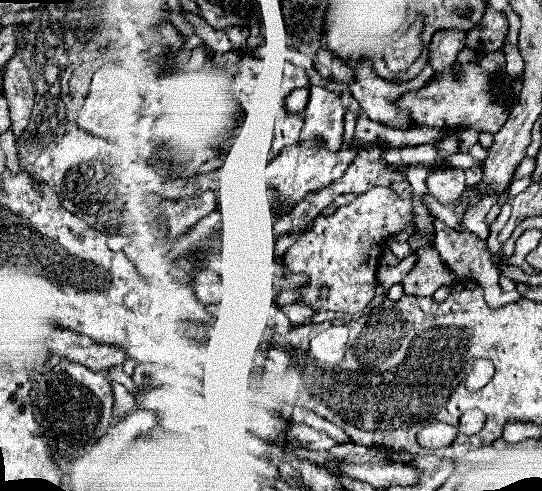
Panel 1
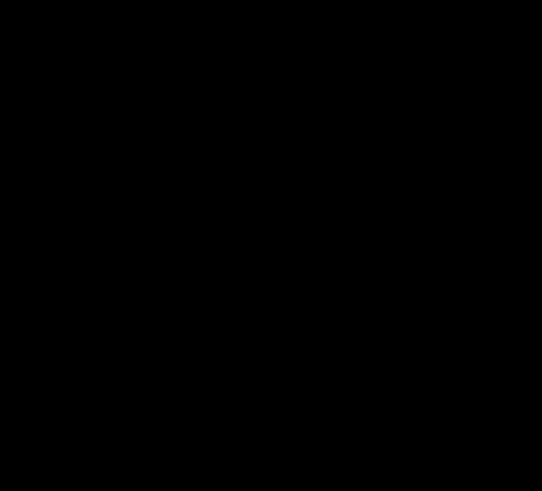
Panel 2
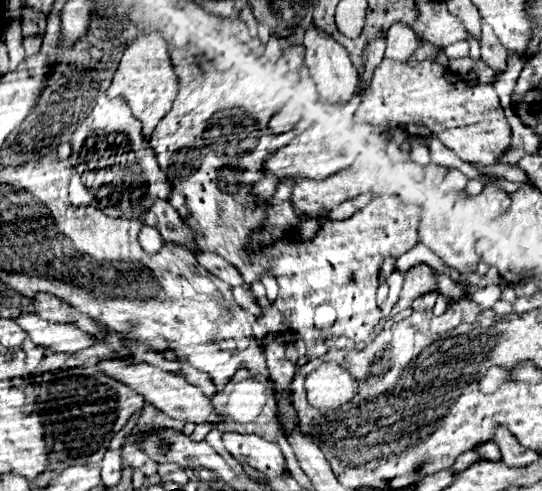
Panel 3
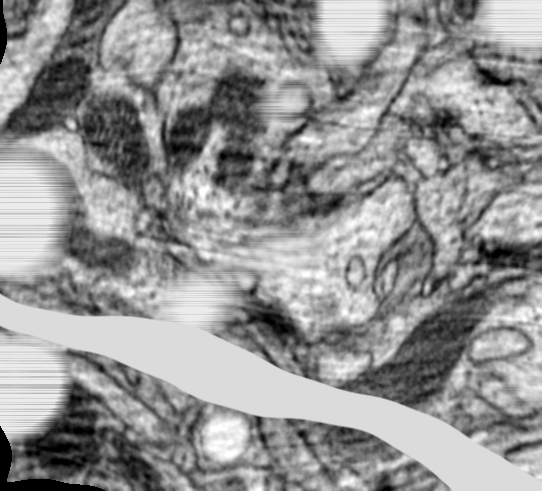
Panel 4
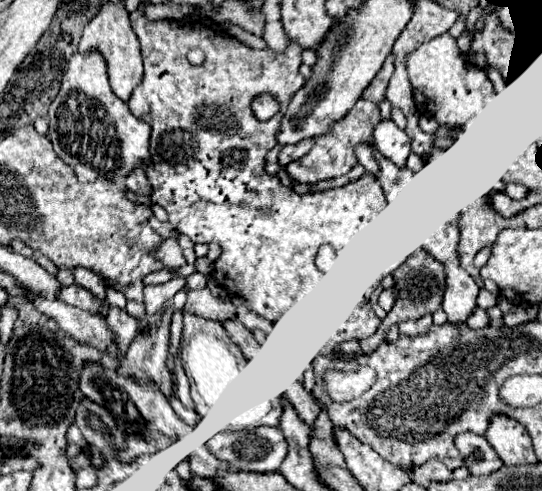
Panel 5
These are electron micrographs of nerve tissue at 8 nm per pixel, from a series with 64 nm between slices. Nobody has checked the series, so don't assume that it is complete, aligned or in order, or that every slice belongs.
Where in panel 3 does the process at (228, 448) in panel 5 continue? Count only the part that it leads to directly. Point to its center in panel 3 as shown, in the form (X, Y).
(265, 458)

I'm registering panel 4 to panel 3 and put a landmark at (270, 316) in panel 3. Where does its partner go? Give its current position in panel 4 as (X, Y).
(247, 303)

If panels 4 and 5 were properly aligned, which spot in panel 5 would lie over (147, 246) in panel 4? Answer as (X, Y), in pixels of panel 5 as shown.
(133, 229)

